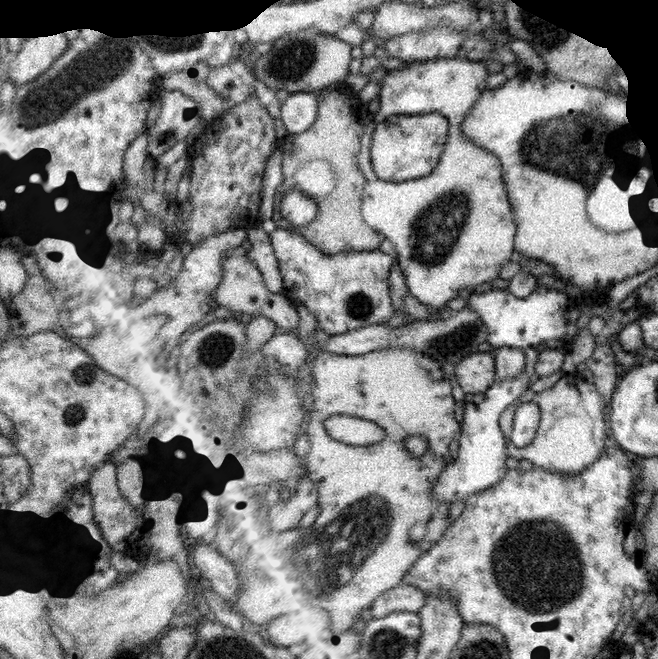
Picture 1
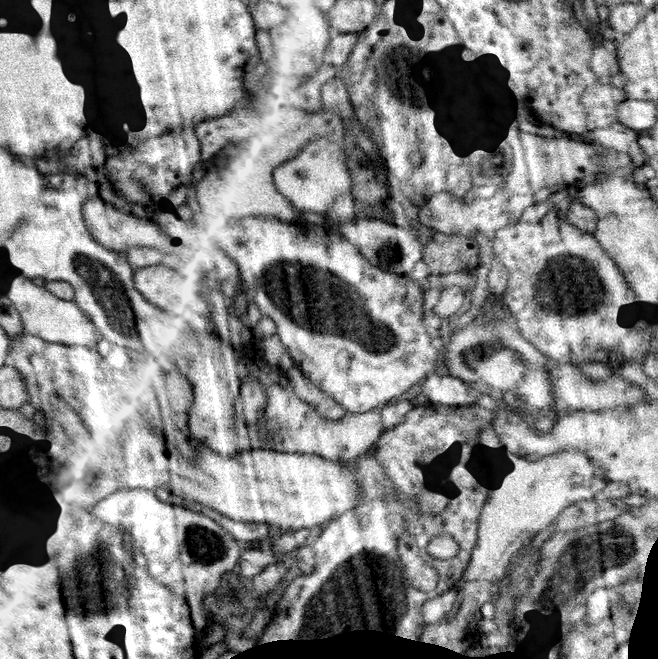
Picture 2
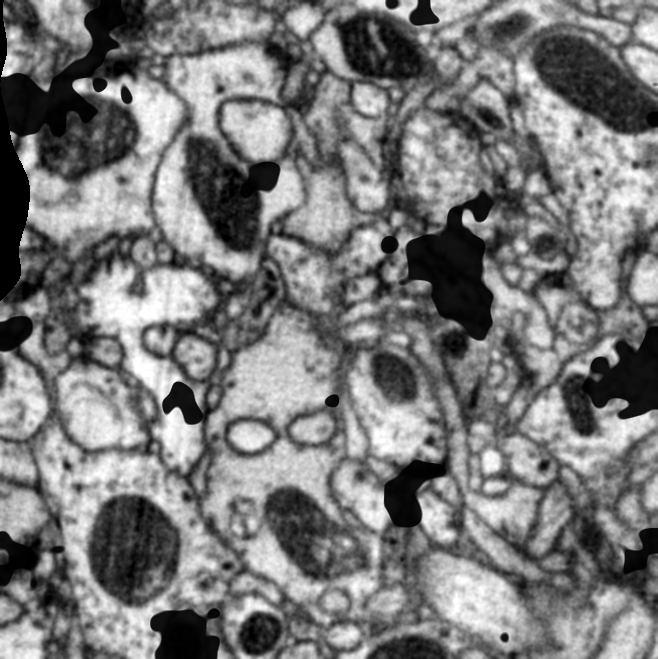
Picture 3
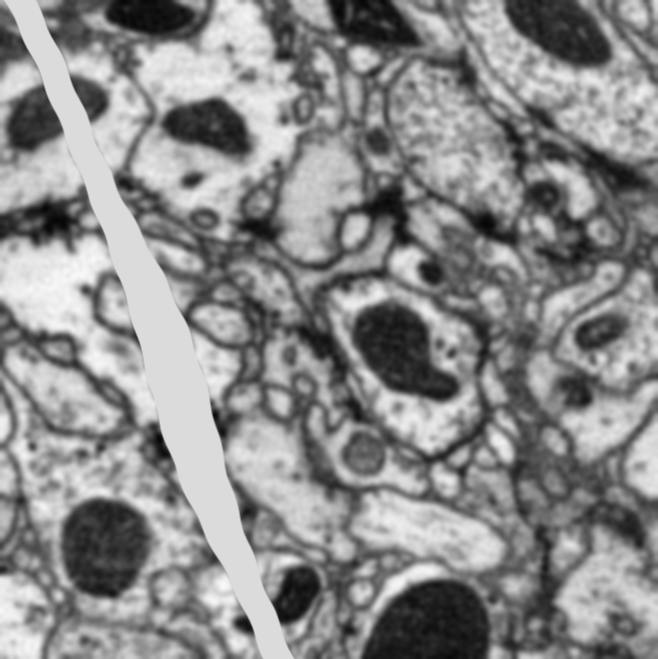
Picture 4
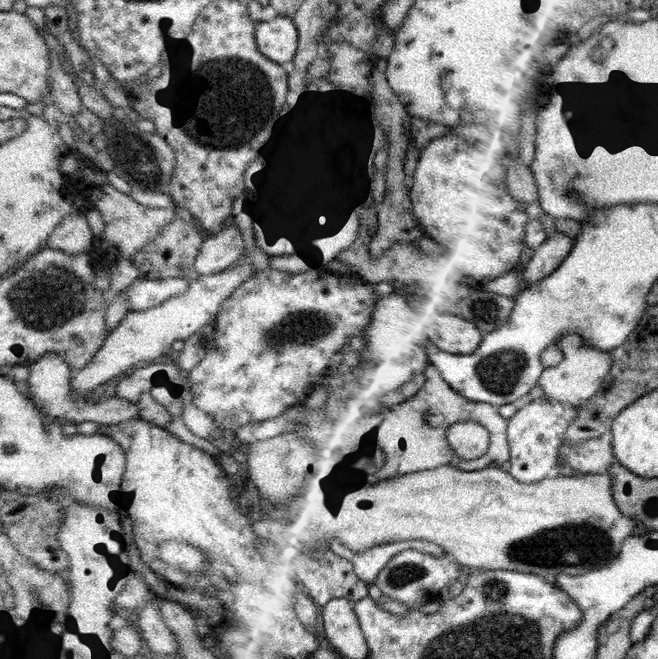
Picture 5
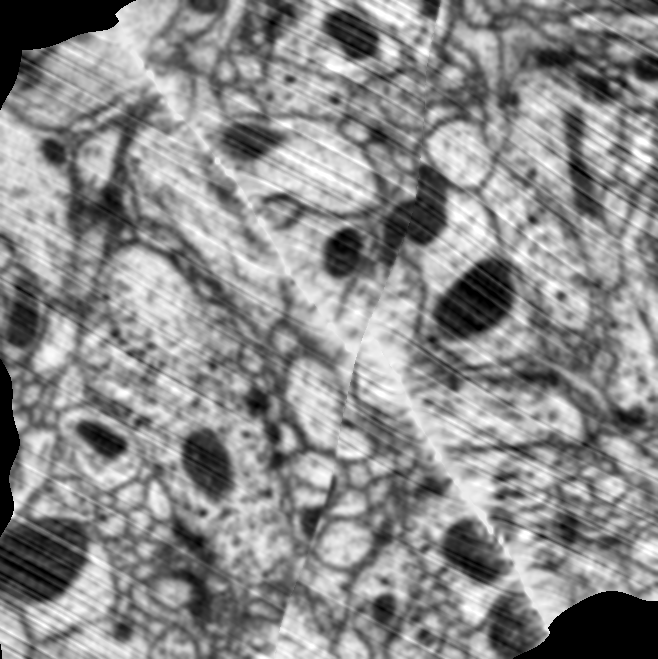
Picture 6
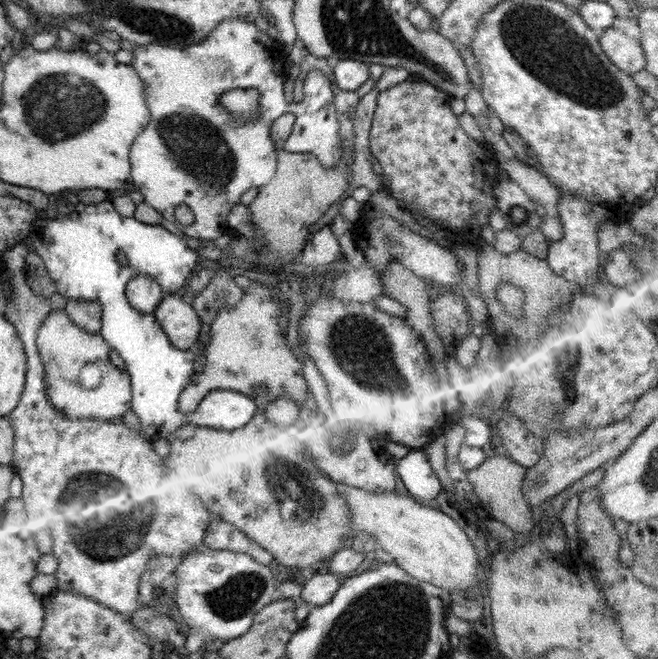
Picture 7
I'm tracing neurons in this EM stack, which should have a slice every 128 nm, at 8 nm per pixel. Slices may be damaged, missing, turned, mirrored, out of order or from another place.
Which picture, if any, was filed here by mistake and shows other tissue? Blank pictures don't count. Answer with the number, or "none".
6

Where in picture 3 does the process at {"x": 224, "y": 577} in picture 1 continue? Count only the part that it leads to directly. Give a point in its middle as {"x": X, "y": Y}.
{"x": 388, "y": 601}

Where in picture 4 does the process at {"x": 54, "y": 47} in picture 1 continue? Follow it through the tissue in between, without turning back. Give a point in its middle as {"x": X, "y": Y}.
{"x": 633, "y": 12}

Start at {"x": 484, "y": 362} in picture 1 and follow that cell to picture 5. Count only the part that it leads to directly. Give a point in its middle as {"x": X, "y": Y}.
{"x": 452, "y": 334}

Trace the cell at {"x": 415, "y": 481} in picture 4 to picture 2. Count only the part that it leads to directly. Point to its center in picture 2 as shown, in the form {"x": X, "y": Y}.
{"x": 215, "y": 373}

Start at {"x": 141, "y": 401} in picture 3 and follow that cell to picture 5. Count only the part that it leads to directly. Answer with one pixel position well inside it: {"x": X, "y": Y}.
{"x": 577, "y": 378}

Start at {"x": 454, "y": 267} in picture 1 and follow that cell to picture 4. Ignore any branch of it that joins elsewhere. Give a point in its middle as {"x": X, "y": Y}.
{"x": 229, "y": 93}

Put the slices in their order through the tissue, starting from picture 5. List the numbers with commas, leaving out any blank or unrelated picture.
5, 2, 4, 7, 3, 1

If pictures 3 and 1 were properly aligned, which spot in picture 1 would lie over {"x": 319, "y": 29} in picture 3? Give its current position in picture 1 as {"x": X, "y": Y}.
{"x": 343, "y": 39}

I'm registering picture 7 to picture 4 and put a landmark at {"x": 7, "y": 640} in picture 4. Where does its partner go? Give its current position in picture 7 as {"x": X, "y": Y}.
{"x": 6, "y": 592}

